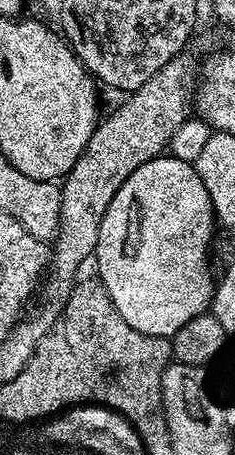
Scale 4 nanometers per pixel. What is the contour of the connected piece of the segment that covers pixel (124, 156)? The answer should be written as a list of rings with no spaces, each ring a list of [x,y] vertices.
[[[189,52],[176,54],[167,64],[163,64],[163,68],[159,68],[159,72],[155,72],[155,76],[151,76],[151,80],[147,80],[147,84],[132,91],[118,110],[111,111],[106,118],[104,115],[98,121],[91,140],[87,140],[87,148],[83,148],[79,160],[75,160],[60,183],[61,215],[59,228],[51,242],[51,257],[47,267],[49,275],[44,279],[40,291],[43,301],[63,304],[69,299],[78,277],[77,269],[81,262],[88,258],[90,261],[96,251],[99,224],[107,212],[107,204],[111,204],[123,180],[127,180],[127,176],[131,176],[139,164],[166,153],[175,128],[179,128],[179,124],[190,117],[191,87],[194,82],[195,58],[193,62]]]

